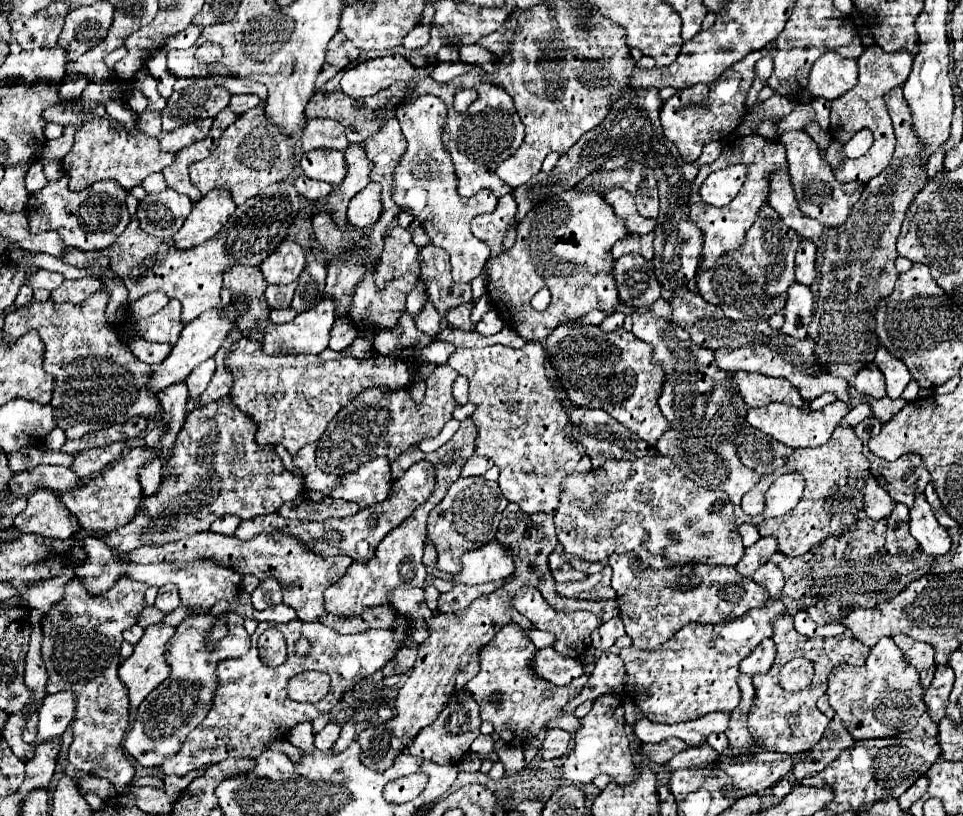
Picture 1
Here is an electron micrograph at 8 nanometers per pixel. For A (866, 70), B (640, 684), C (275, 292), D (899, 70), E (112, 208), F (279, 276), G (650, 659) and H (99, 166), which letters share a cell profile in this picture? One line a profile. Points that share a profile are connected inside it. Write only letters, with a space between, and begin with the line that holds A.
A D
B G
C
E
F
H

